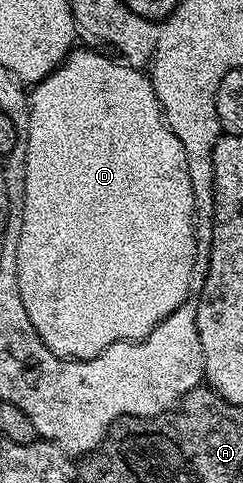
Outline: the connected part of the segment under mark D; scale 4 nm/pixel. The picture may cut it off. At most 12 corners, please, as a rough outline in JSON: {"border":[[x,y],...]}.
{"border":[[149,78],[28,94],[16,276],[40,340],[191,297],[194,193]]}

